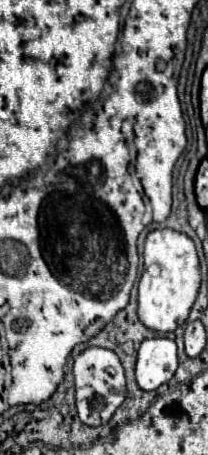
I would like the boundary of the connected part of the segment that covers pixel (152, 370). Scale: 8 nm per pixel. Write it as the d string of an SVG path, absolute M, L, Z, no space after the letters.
M171 338L143 340L137 352L135 376L141 390L157 390L177 370L177 346Z

